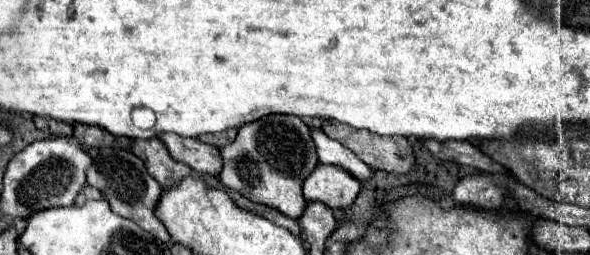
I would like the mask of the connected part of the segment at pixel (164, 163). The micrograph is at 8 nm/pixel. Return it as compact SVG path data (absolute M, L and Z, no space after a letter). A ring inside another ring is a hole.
M153 137L149 141L135 139L133 145L131 145L131 151L137 157L143 159L149 175L155 177L161 187L169 187L169 185L177 183L179 179L183 179L183 177L193 173L185 163L173 161L173 157L169 155L167 147L157 137Z

